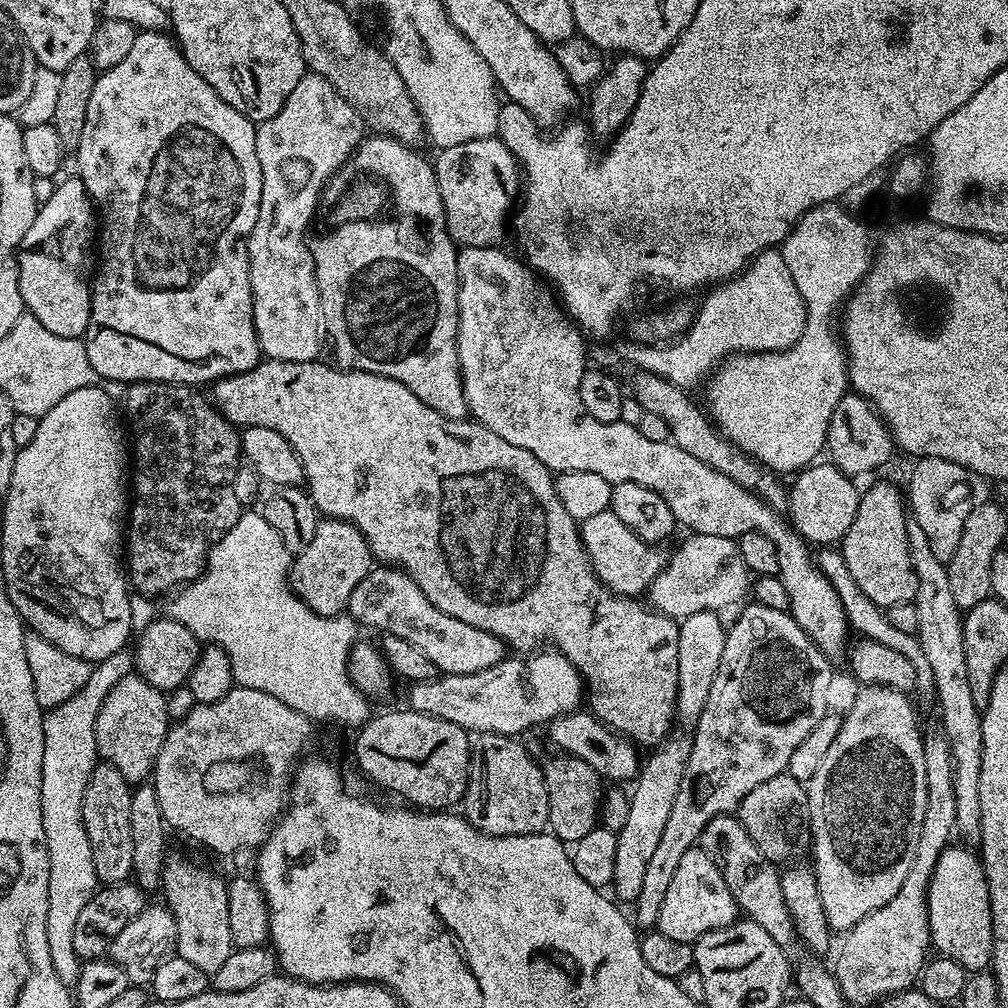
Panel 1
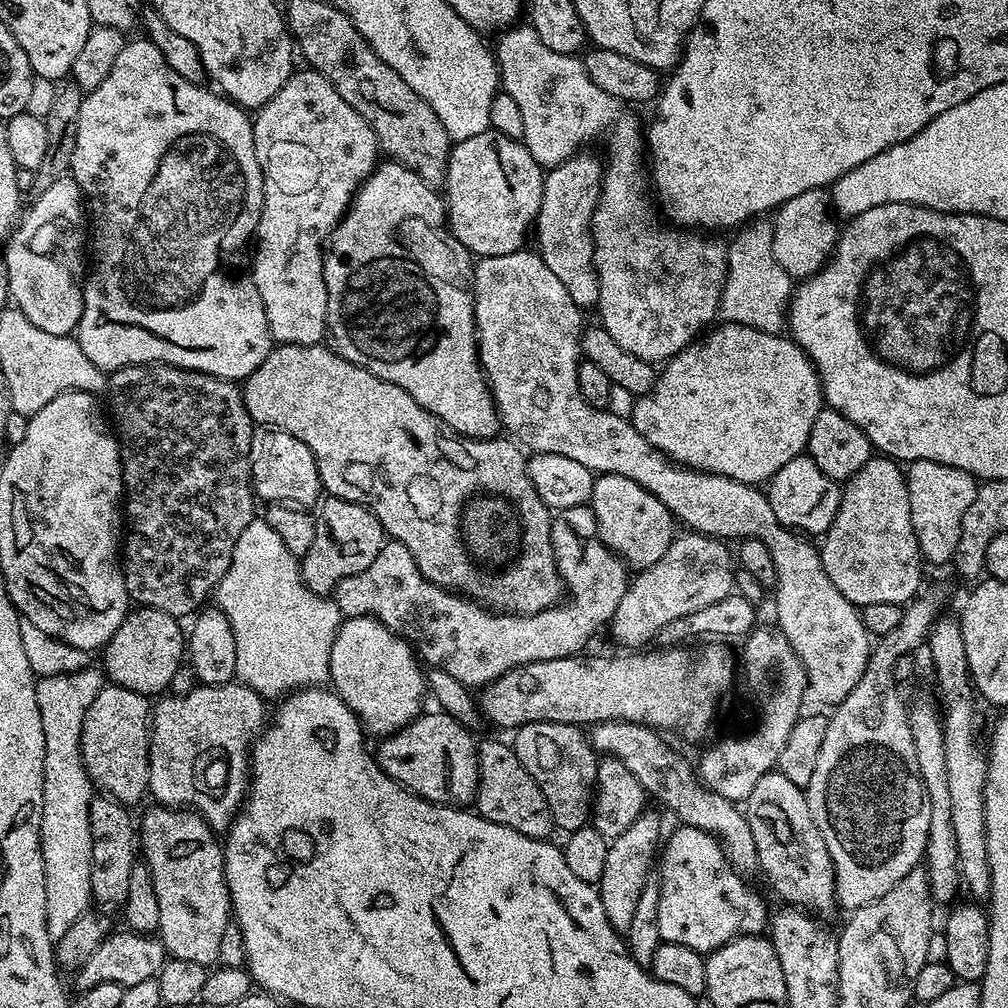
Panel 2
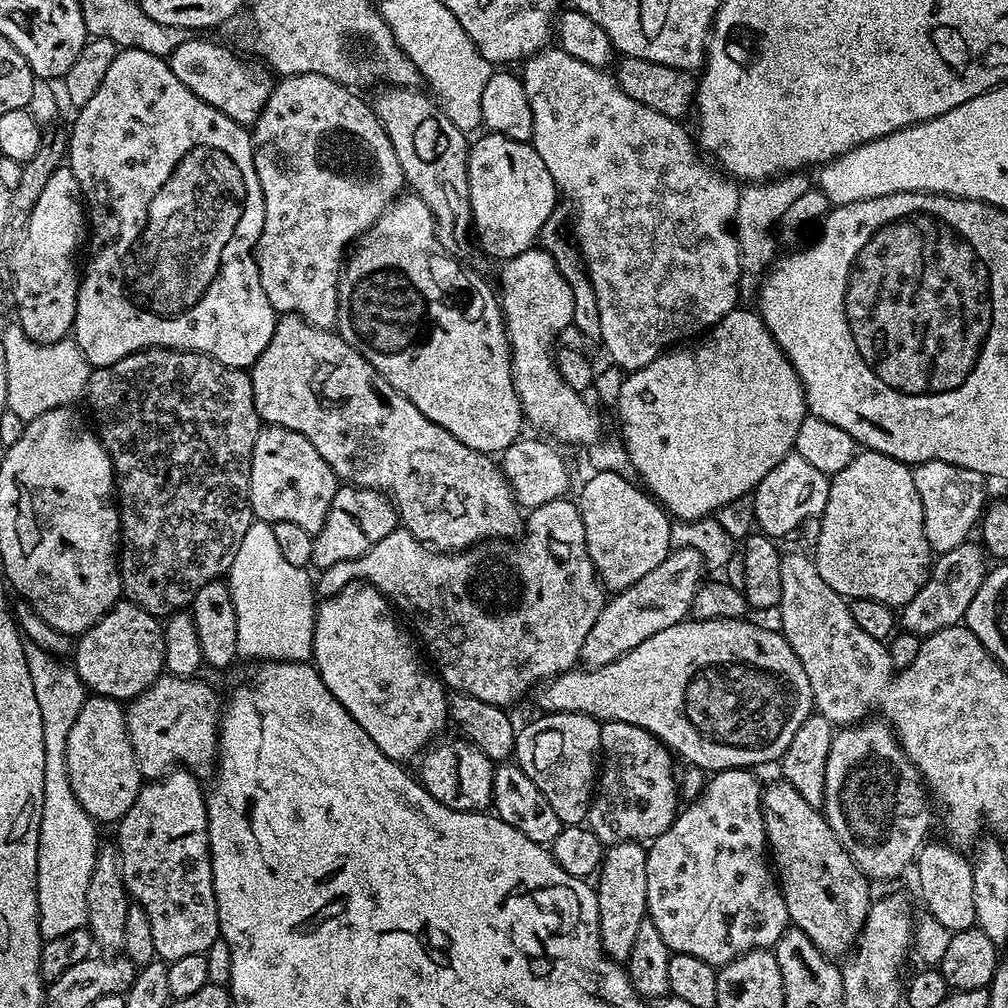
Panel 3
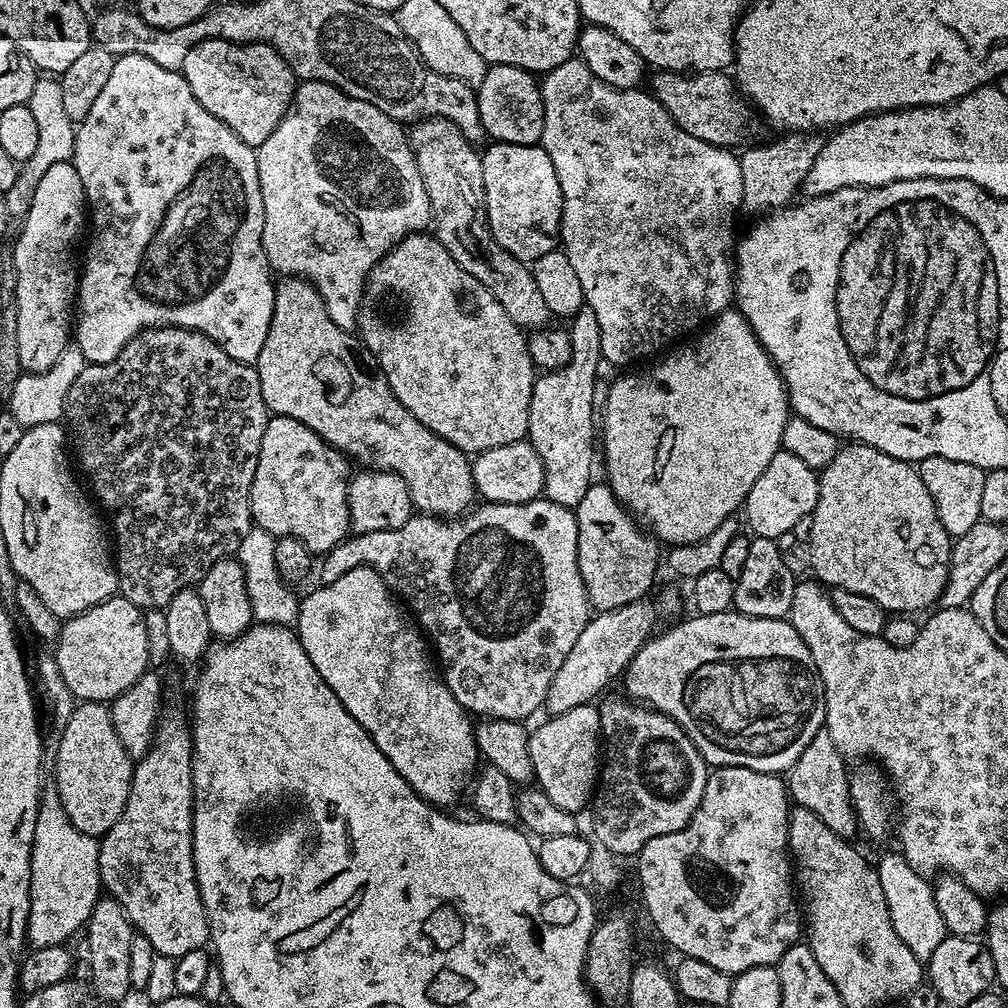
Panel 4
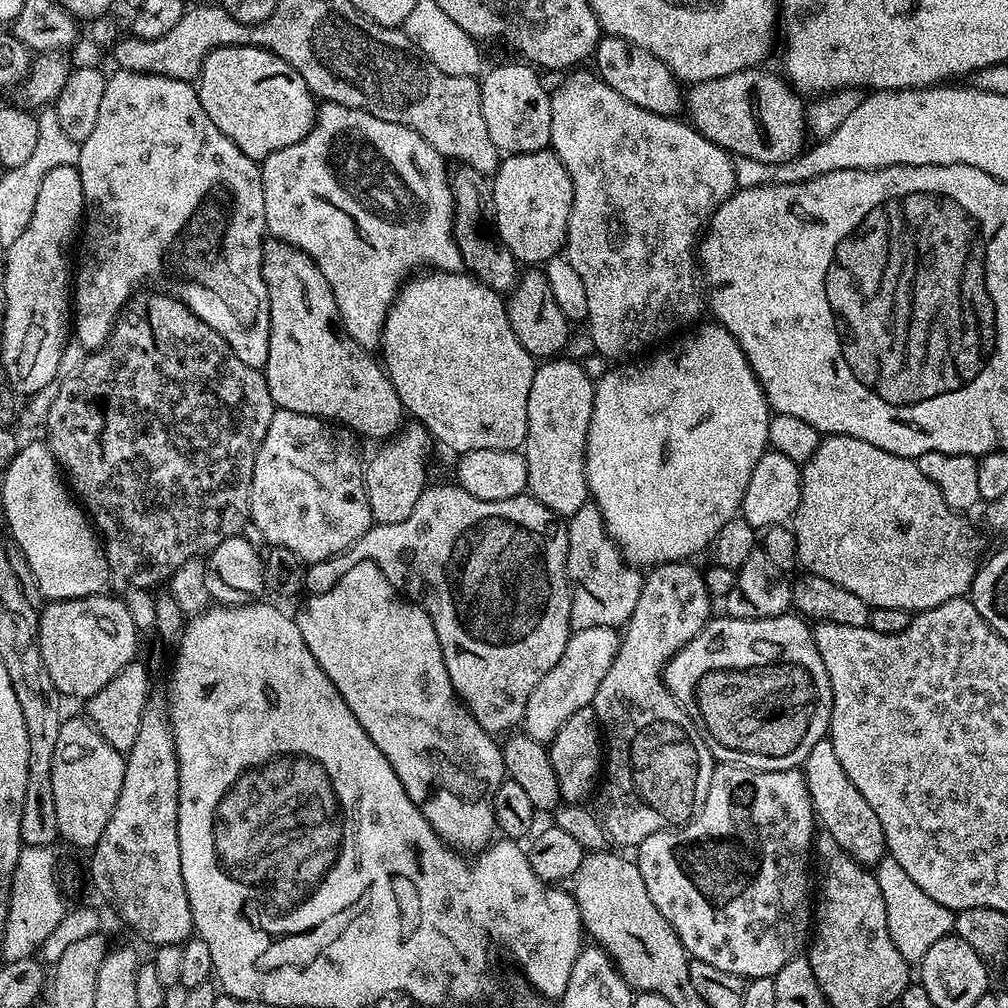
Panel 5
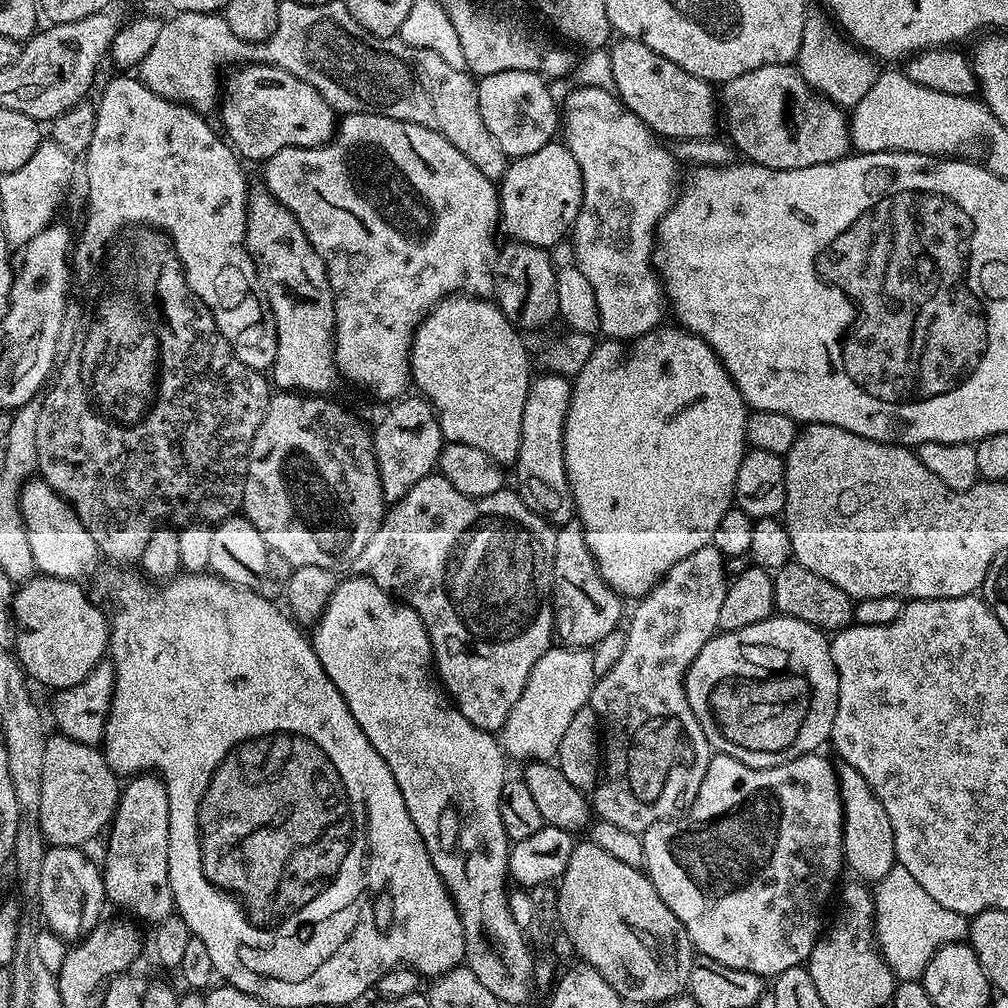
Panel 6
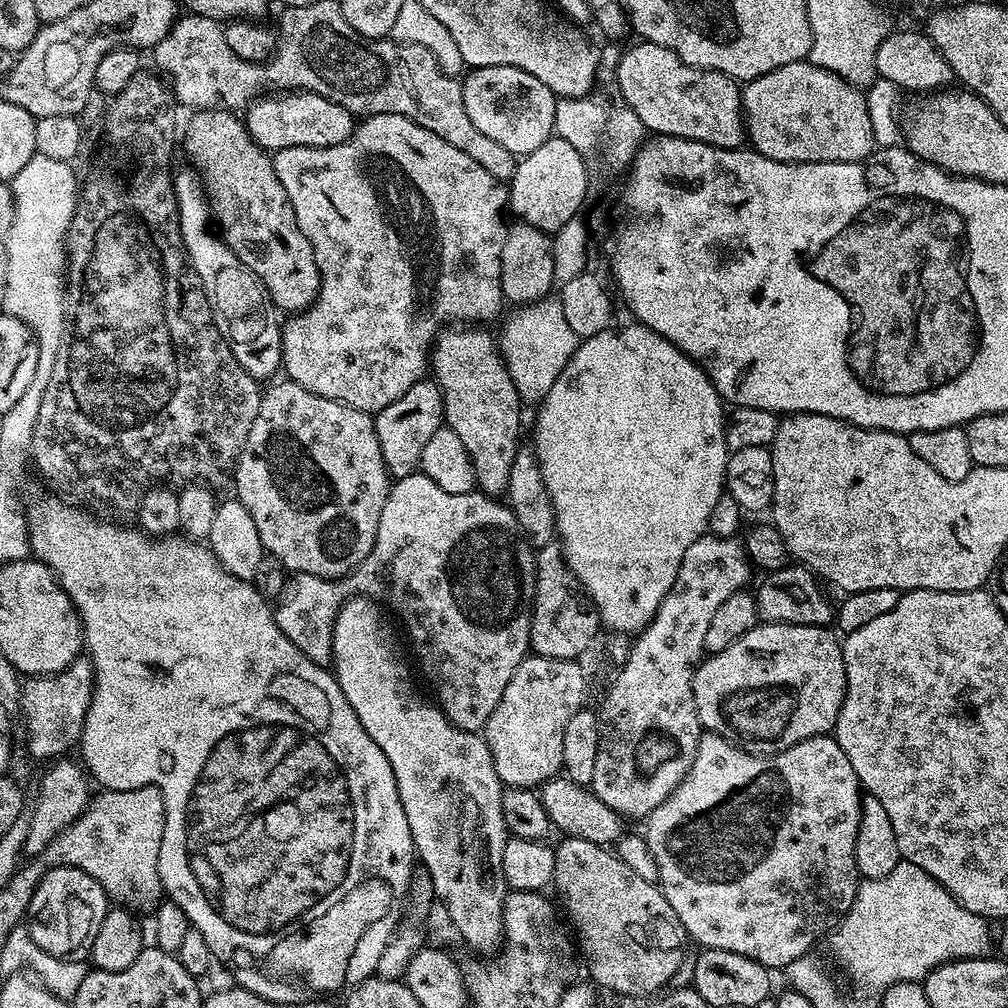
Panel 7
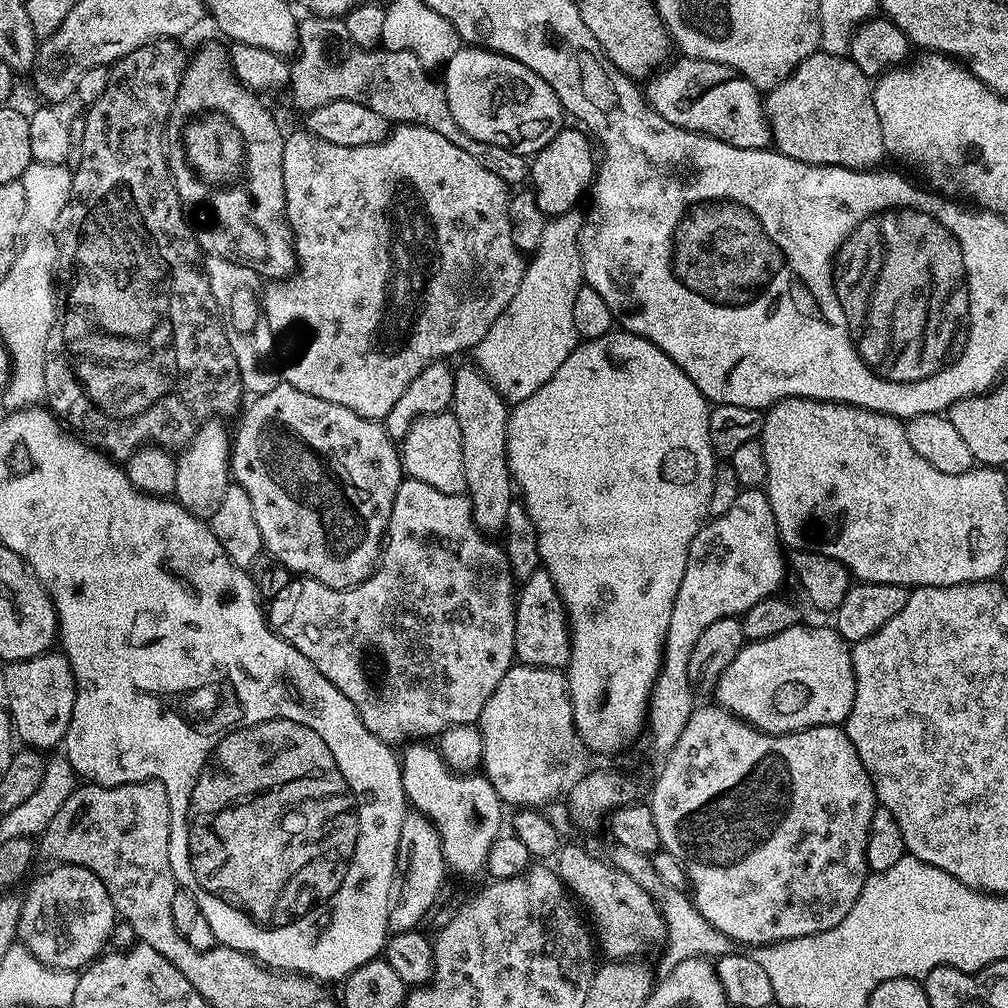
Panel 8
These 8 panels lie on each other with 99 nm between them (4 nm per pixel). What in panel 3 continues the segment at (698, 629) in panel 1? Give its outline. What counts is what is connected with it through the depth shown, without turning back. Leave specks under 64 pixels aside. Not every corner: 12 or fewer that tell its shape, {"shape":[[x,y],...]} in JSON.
{"shape":[[611,845],[594,884],[602,950],[627,961],[648,914],[647,847]]}

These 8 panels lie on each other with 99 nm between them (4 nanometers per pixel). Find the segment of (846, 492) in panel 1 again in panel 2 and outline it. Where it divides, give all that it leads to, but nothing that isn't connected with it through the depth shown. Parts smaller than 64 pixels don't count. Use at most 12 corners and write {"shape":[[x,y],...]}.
{"shape":[[807,454],[766,484],[780,524],[827,532],[841,485]]}

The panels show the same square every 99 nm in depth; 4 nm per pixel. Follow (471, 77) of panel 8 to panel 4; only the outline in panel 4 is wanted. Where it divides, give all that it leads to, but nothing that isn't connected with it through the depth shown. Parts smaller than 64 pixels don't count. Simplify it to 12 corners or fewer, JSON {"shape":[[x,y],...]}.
{"shape":[[491,65],[475,89],[485,133],[540,144],[537,77]]}

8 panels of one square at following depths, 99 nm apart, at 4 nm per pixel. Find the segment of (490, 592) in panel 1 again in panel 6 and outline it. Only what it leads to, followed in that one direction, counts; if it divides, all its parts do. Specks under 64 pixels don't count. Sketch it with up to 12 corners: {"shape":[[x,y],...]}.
{"shape":[[248,197],[244,244],[276,323],[271,383],[331,393],[336,300],[292,212]]}

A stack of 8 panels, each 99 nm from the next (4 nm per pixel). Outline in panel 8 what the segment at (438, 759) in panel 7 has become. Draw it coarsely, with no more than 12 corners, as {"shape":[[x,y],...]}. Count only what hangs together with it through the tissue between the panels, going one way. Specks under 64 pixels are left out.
{"shape":[[439,747],[399,757],[404,796],[438,830],[449,873],[488,867],[502,801]]}

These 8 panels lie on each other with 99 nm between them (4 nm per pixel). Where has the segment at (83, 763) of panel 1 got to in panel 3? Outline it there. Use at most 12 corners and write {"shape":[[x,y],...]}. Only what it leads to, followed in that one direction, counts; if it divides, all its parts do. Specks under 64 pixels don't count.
{"shape":[[24,640],[46,746],[36,897],[50,941],[87,925],[102,840],[66,738],[86,699],[71,663]]}

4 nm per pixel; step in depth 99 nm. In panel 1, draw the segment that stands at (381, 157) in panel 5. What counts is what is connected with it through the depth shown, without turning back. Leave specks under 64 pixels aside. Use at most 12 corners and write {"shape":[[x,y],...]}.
{"shape":[[305,74],[256,124],[248,235],[267,359],[321,355],[308,223],[364,122]]}

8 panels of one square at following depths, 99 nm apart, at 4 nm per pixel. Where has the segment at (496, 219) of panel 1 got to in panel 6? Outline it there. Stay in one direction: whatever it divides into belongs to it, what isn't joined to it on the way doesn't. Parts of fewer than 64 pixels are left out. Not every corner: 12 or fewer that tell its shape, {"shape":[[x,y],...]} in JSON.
{"shape":[[568,145],[517,156],[499,181],[500,224],[555,249],[582,206]]}

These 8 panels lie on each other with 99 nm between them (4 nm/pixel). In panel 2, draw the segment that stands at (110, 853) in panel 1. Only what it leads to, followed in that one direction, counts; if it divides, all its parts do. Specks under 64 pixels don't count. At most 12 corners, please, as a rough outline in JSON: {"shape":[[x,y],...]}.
{"shape":[[103,794],[90,806],[90,890],[124,905],[138,828]]}

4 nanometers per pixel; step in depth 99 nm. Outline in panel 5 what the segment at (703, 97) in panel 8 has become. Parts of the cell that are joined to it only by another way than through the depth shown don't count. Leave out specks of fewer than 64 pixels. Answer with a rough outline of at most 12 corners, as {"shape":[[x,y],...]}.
{"shape":[[617,36],[594,68],[622,98],[659,116],[681,111],[681,85],[654,54]]}

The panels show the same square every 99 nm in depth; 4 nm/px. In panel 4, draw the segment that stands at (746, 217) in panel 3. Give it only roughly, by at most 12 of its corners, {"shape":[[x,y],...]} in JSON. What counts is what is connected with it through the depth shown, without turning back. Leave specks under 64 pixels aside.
{"shape":[[821,137],[739,153],[745,209],[793,203]]}

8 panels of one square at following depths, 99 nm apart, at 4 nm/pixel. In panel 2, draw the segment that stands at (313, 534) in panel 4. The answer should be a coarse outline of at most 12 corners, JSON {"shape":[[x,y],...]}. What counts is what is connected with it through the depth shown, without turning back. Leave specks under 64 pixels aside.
{"shape":[[252,434],[252,491],[264,502],[321,499],[314,454],[294,434]]}

